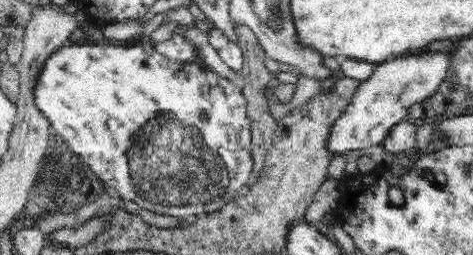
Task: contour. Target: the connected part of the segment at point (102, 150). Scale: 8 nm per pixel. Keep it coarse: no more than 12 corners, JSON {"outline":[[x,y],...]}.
{"outline":[[61,46],[35,93],[121,198],[192,220],[254,180],[240,83]]}

